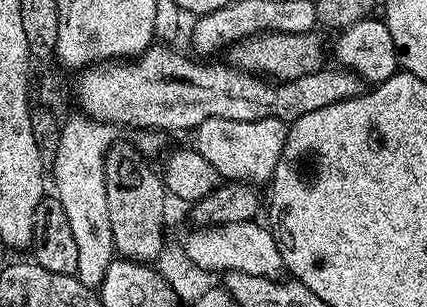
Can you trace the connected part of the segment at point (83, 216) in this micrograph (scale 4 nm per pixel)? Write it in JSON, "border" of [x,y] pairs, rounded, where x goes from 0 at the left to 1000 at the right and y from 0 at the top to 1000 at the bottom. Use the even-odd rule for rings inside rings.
{"border":[[[180,368],[173,388],[150,391],[141,404],[136,498],[119,547],[119,609],[129,619],[129,645],[148,668],[148,694],[157,694],[157,720],[166,720],[166,759],[176,772],[176,798],[185,811],[185,863],[178,902],[187,922],[234,938],[251,876],[265,860],[269,821],[260,772],[260,707],[251,707],[251,603],[246,599],[246,505],[269,463],[267,404],[237,401]]]}

